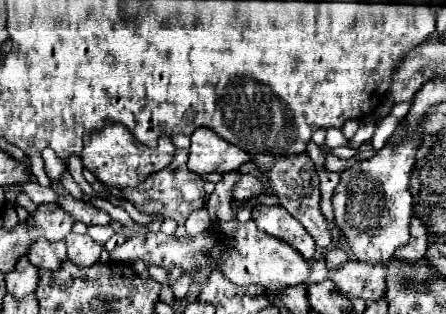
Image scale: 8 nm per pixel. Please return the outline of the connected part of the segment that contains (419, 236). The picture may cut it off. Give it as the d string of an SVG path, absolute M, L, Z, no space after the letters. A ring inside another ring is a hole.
M414 216L414 222L410 226L410 232L412 232L412 238L406 246L398 248L396 256L400 256L402 260L418 260L426 254L426 248L428 248L428 236L426 236L426 228L424 224Z

